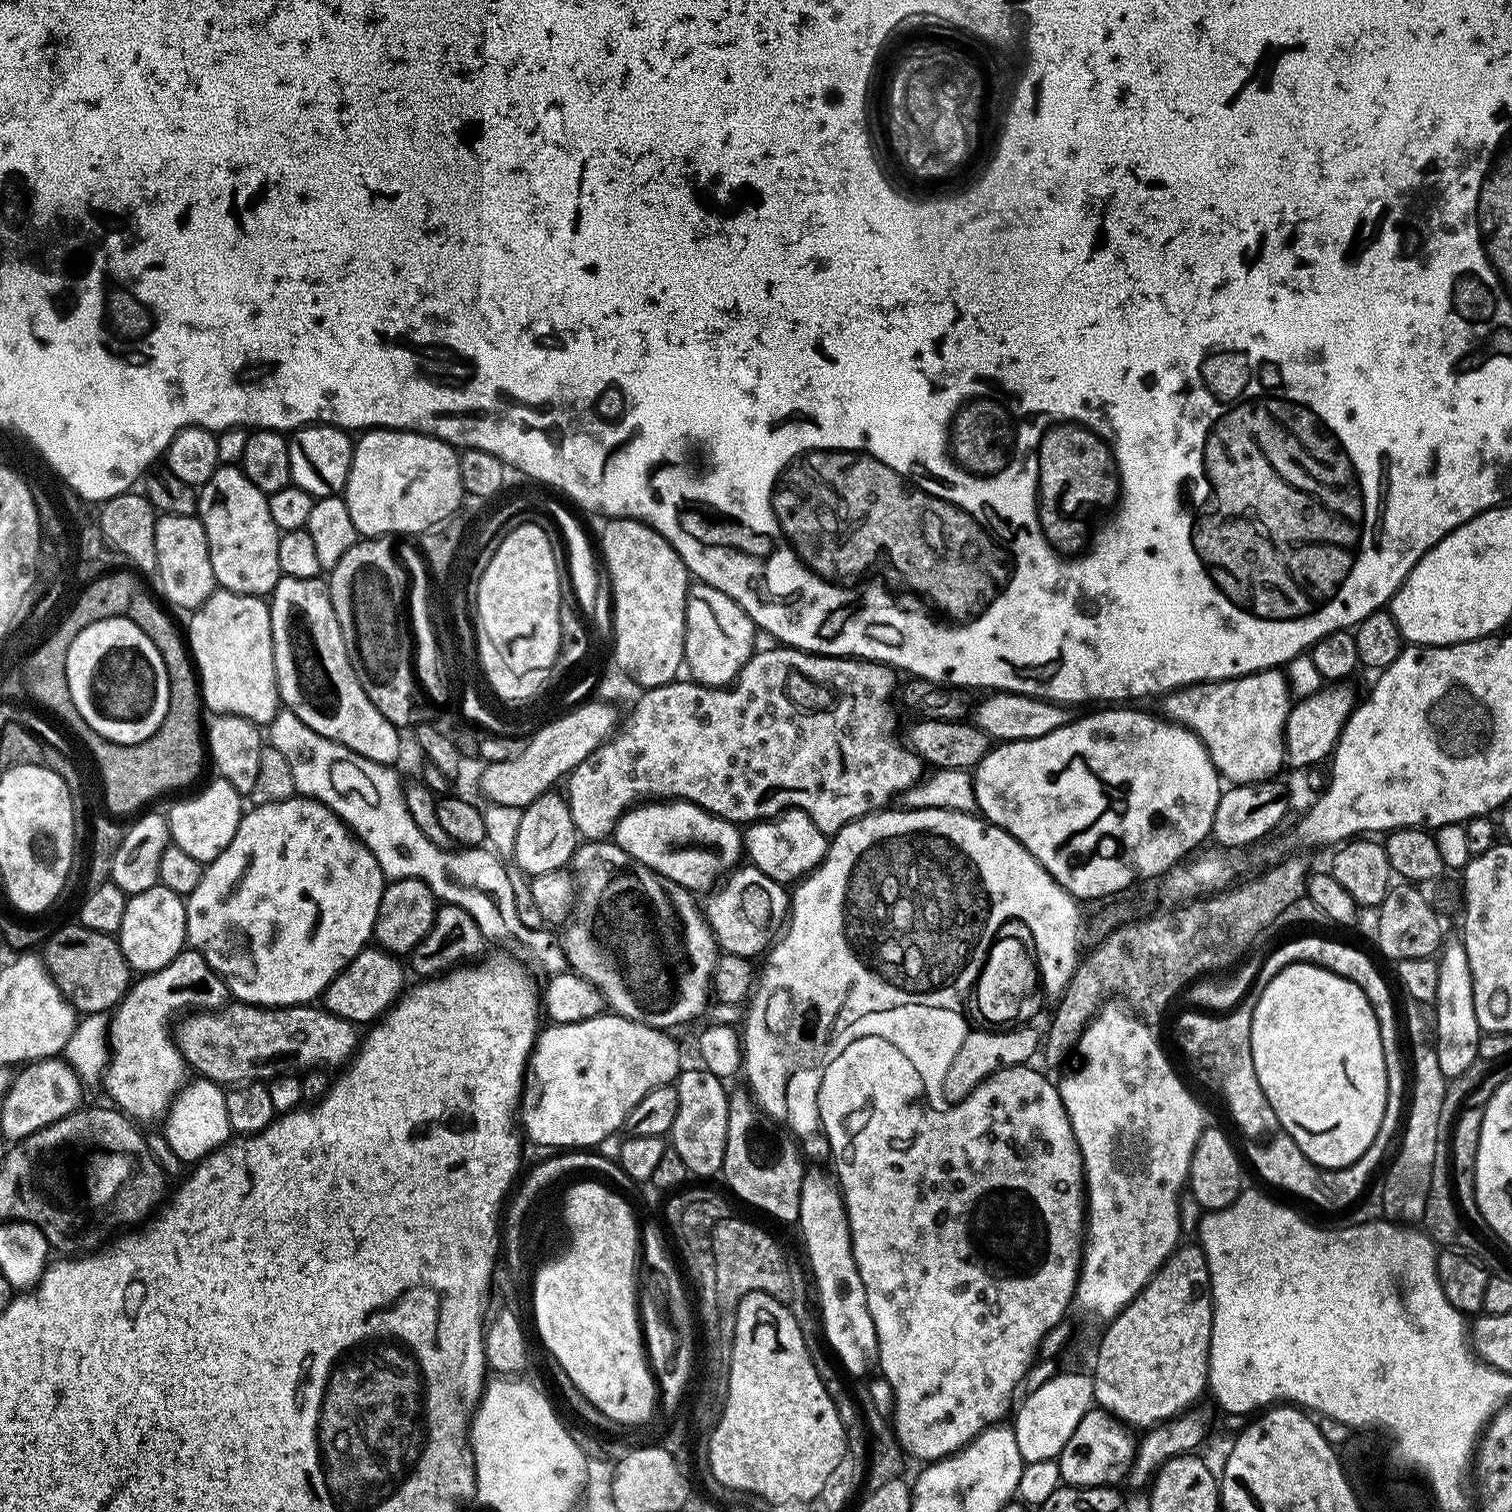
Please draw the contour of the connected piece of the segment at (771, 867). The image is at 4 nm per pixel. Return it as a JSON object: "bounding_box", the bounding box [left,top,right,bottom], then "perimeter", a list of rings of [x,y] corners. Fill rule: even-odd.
{"bounding_box":[742,810,829,886],"perimeter":[[[788,810],[775,818],[749,823],[742,832],[742,848],[752,859],[749,860],[751,867],[762,870],[762,874],[785,886],[799,881],[819,866],[828,852],[829,843],[829,837],[814,826],[805,812],[799,810]]]}

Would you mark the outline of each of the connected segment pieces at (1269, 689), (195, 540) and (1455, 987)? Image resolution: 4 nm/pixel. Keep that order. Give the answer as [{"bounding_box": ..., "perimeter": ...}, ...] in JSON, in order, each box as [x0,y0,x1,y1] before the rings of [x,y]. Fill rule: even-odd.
[{"bounding_box":[1167,670,1287,785],"perimeter":[[[1269,670],[1256,672],[1253,676],[1239,676],[1237,680],[1217,680],[1207,684],[1194,684],[1174,692],[1167,693],[1167,715],[1173,721],[1192,729],[1208,748],[1212,765],[1225,781],[1233,785],[1255,784],[1275,777],[1280,768],[1280,760],[1272,756],[1276,747],[1282,744],[1282,729],[1286,719],[1285,713],[1280,712],[1280,696],[1276,692],[1287,691],[1286,676],[1283,671]]]},{"bounding_box":[154,515,217,610],"perimeter":[[[199,515],[164,516],[156,521],[154,541],[157,546],[157,566],[155,575],[160,576],[160,588],[164,591],[163,599],[177,604],[180,608],[195,610],[204,605],[206,598],[217,591],[214,578],[214,566],[210,566],[210,550],[206,542],[206,530]]]},{"bounding_box":[1434,951,1482,1078],"perimeter":[[[1464,951],[1456,952],[1456,956],[1448,956],[1445,960],[1439,961],[1438,988],[1434,1001],[1436,1008],[1436,1024],[1434,1020],[1434,1043],[1438,1054],[1438,1066],[1442,1066],[1442,1074],[1446,1078],[1460,1076],[1472,1068],[1472,1063],[1478,1060],[1478,1042],[1482,1035],[1478,1026],[1478,1018],[1474,1014],[1474,998],[1472,997],[1472,975],[1470,966]]]}]

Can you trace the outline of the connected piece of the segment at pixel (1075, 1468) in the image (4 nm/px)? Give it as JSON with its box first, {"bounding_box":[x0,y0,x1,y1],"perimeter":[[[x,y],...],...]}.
{"bounding_box":[1058,1410,1137,1488],"perimeter":[[[1091,1410],[1078,1422],[1074,1434],[1066,1442],[1065,1448],[1061,1450],[1058,1457],[1060,1466],[1060,1479],[1065,1485],[1077,1488],[1098,1488],[1101,1486],[1116,1486],[1127,1477],[1128,1469],[1132,1465],[1133,1457],[1136,1455],[1137,1441],[1132,1441],[1133,1433],[1125,1425],[1121,1424],[1111,1412],[1103,1410]]]}

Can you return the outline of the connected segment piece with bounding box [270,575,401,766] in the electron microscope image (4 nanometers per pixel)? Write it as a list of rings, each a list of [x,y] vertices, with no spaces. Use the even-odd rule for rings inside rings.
[[[281,575],[276,587],[270,593],[272,609],[272,645],[274,646],[274,666],[276,685],[280,691],[283,707],[306,722],[310,730],[330,738],[358,754],[379,764],[395,765],[400,756],[400,736],[398,729],[370,702],[366,690],[354,674],[354,666],[346,654],[346,642],[334,614],[334,606],[328,597],[328,586],[320,578],[290,578]]]

